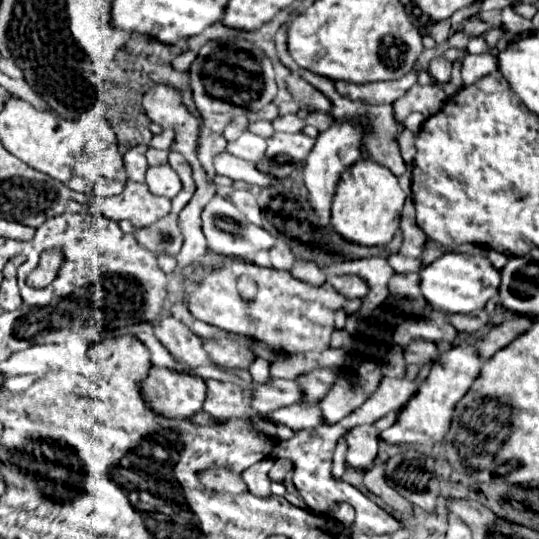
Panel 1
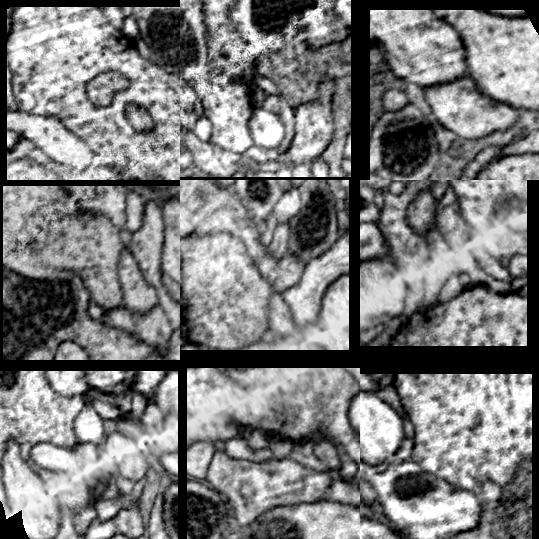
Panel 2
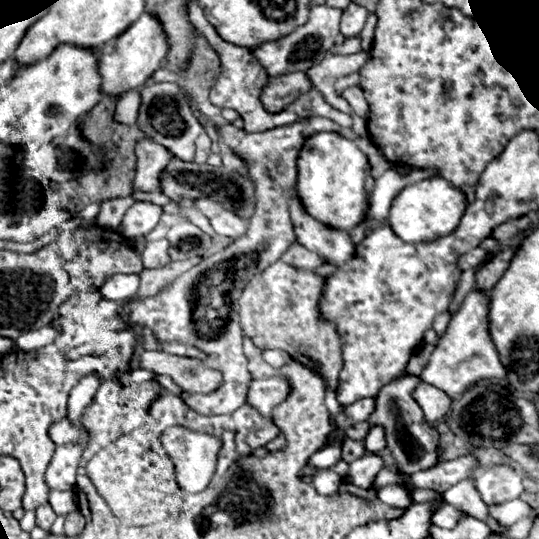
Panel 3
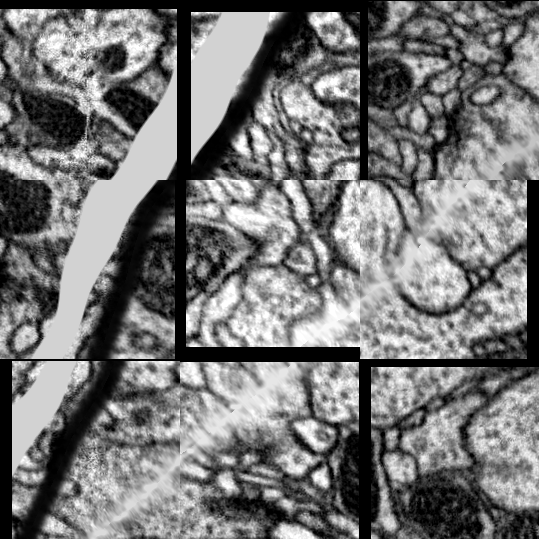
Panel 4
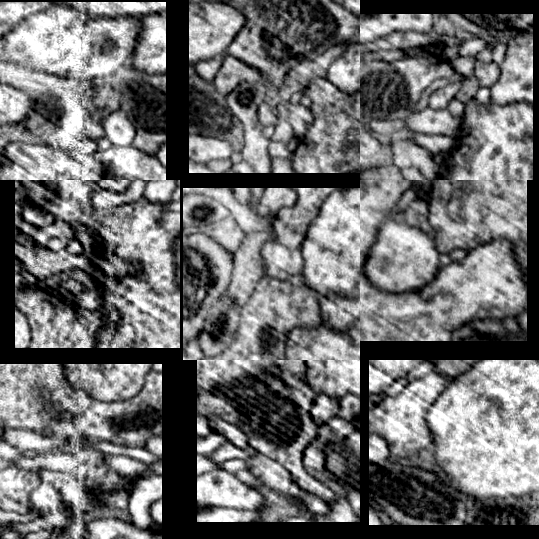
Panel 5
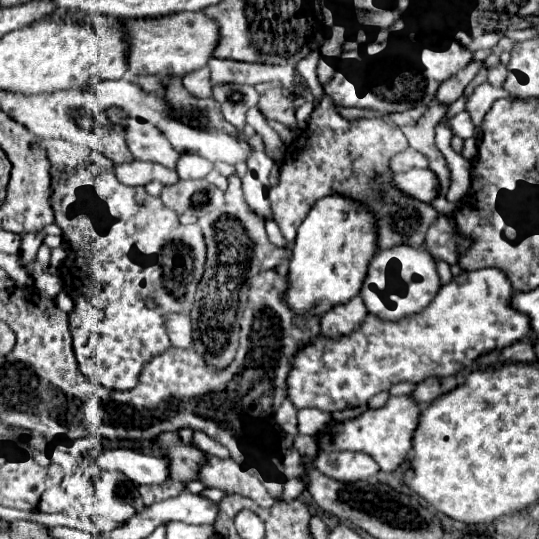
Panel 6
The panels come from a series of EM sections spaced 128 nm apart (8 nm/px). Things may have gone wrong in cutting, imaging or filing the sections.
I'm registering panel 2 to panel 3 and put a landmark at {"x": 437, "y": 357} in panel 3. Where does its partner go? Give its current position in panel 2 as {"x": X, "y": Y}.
{"x": 236, "y": 457}

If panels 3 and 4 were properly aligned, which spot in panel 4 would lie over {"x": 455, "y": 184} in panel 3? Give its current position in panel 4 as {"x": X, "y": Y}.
{"x": 476, "y": 262}

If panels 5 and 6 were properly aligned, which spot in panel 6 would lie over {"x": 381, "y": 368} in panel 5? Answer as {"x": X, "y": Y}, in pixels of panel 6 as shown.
{"x": 372, "y": 383}

